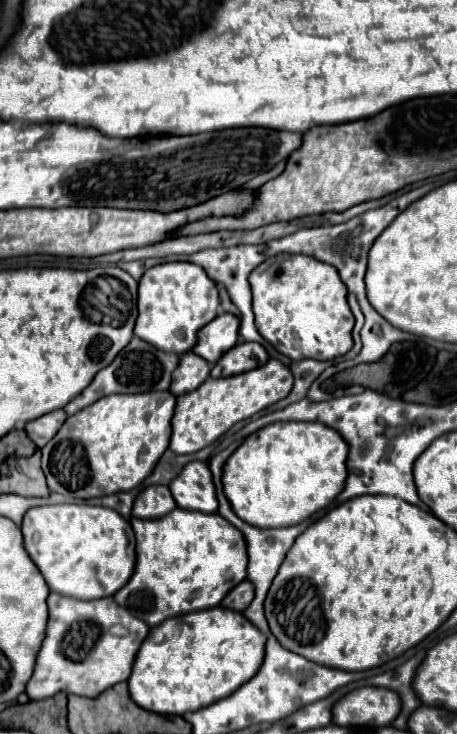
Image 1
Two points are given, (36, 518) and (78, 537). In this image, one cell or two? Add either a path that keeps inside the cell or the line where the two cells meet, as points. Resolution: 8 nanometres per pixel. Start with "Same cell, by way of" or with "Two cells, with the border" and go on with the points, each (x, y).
Same cell, by way of (58, 528)

